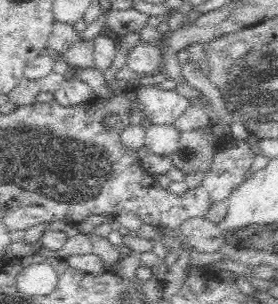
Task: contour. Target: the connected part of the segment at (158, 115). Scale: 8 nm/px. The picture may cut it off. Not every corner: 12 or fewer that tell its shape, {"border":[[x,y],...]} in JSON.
{"border":[[133,85],[148,121],[174,123],[191,104],[173,89]]}

